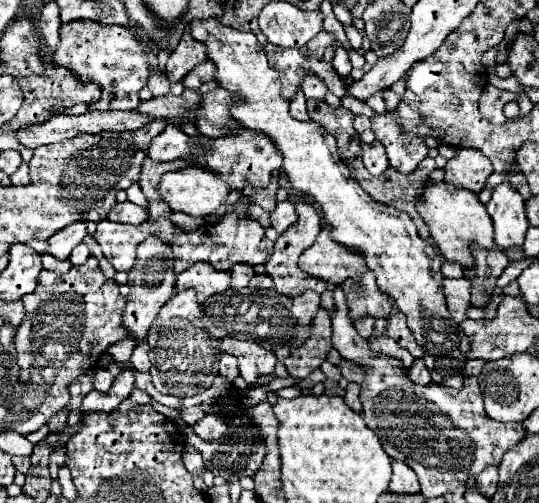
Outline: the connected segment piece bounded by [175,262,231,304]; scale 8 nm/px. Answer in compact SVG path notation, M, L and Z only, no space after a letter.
M197 262L189 270L177 274L175 292L183 292L187 288L193 288L197 292L197 302L205 304L213 294L221 294L229 288L231 274L229 272L217 272L207 262Z

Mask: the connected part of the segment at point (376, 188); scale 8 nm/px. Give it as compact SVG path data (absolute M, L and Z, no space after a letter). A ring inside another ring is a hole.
M425 158L419 162L417 170L409 176L393 168L387 168L379 176L379 180L359 180L359 182L361 182L361 188L365 188L365 192L371 194L377 202L407 212L413 221L421 220L415 210L415 202L421 194L425 178L429 178L433 170L435 170L435 160Z

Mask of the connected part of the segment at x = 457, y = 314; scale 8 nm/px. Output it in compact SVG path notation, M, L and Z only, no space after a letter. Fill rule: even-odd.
M445 278L441 290L445 290L445 300L447 300L451 318L453 318L457 324L463 322L463 320L467 318L467 316L465 316L465 310L469 308L471 282L465 280L465 278L459 278L459 280L449 280L449 278Z

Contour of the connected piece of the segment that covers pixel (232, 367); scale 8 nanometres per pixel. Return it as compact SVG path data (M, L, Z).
M221 354L219 358L219 376L225 378L225 382L235 382L237 380L237 360L229 354Z

